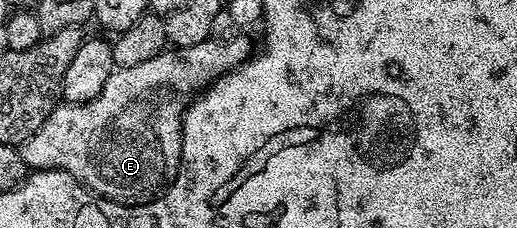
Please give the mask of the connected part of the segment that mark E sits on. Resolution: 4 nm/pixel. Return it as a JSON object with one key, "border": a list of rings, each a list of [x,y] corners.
{"border":[[[232,38],[229,42],[216,41],[209,40],[172,52],[176,54],[165,52],[154,56],[154,60],[146,60],[146,64],[134,64],[134,68],[113,69],[110,80],[106,80],[102,92],[98,92],[94,100],[57,105],[42,128],[38,128],[38,132],[34,132],[34,136],[30,136],[30,140],[19,147],[22,160],[33,171],[54,169],[66,172],[93,194],[109,198],[112,202],[142,206],[153,201],[176,177],[176,169],[180,166],[184,111],[188,109],[194,96],[253,57],[254,49],[252,50],[252,42],[248,38]]]}

